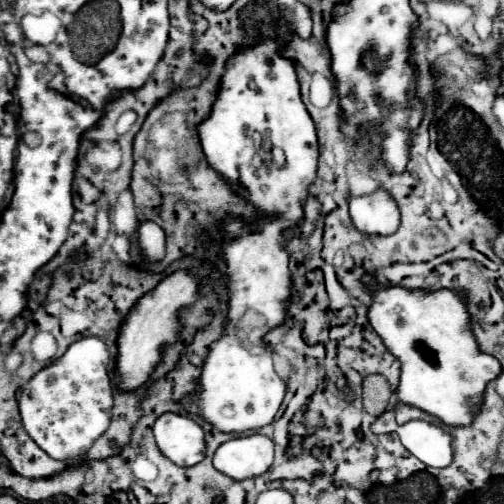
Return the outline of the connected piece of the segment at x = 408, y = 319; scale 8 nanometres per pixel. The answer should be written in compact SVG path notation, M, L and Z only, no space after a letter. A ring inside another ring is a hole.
M375 287L369 323L385 347L401 361L401 381L397 387L401 403L415 405L445 425L471 425L485 385L501 373L501 365L495 357L477 349L463 297L447 289L425 293L403 287Z

